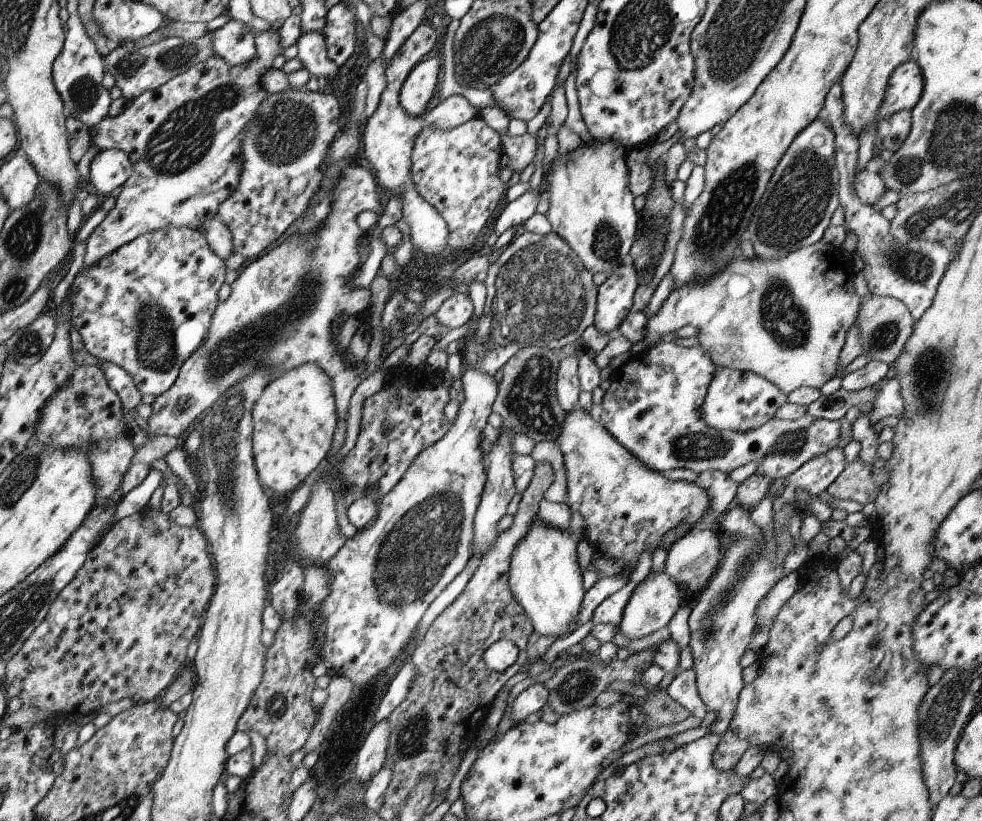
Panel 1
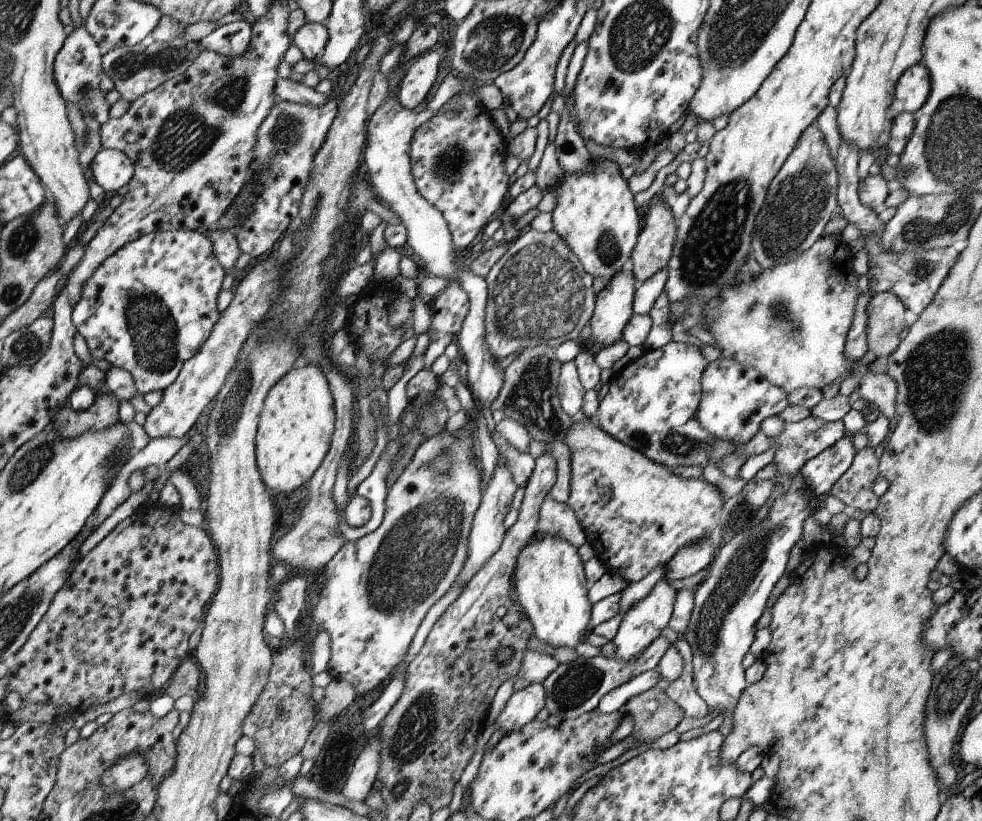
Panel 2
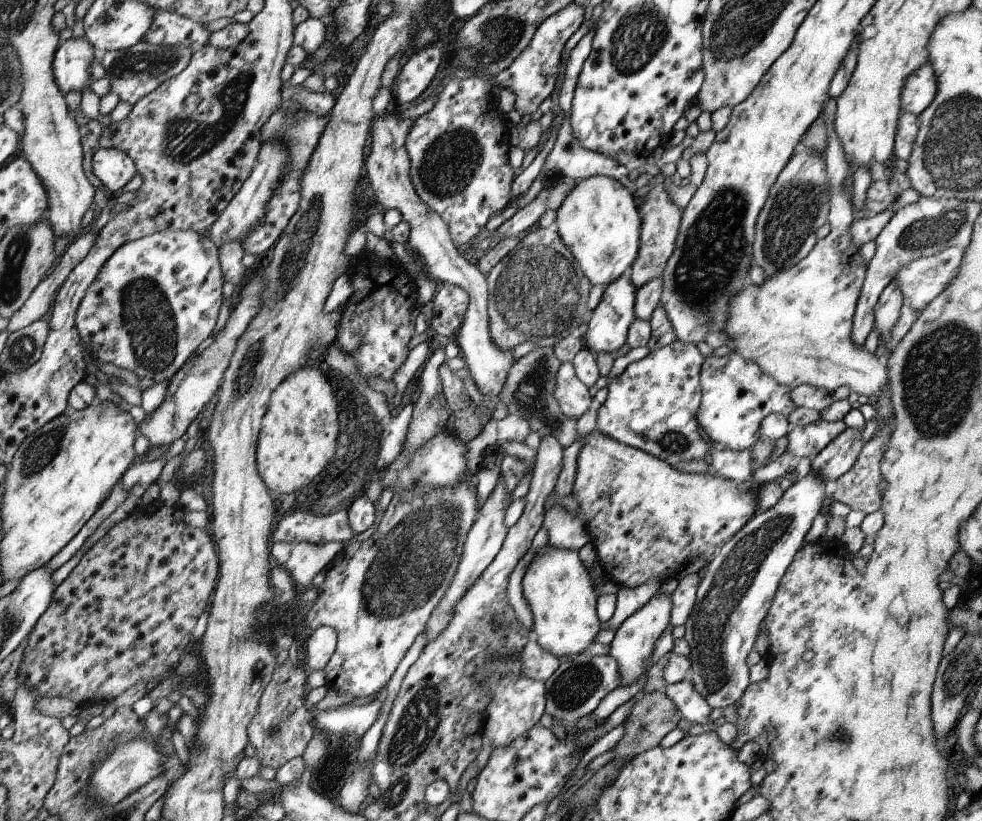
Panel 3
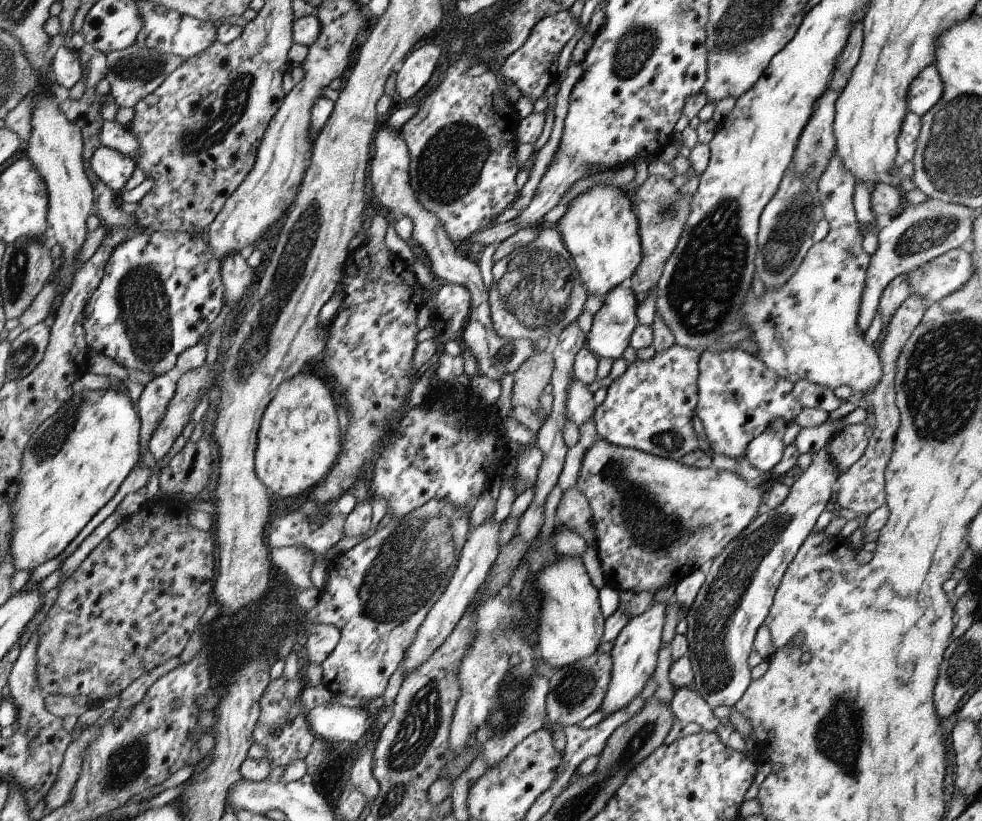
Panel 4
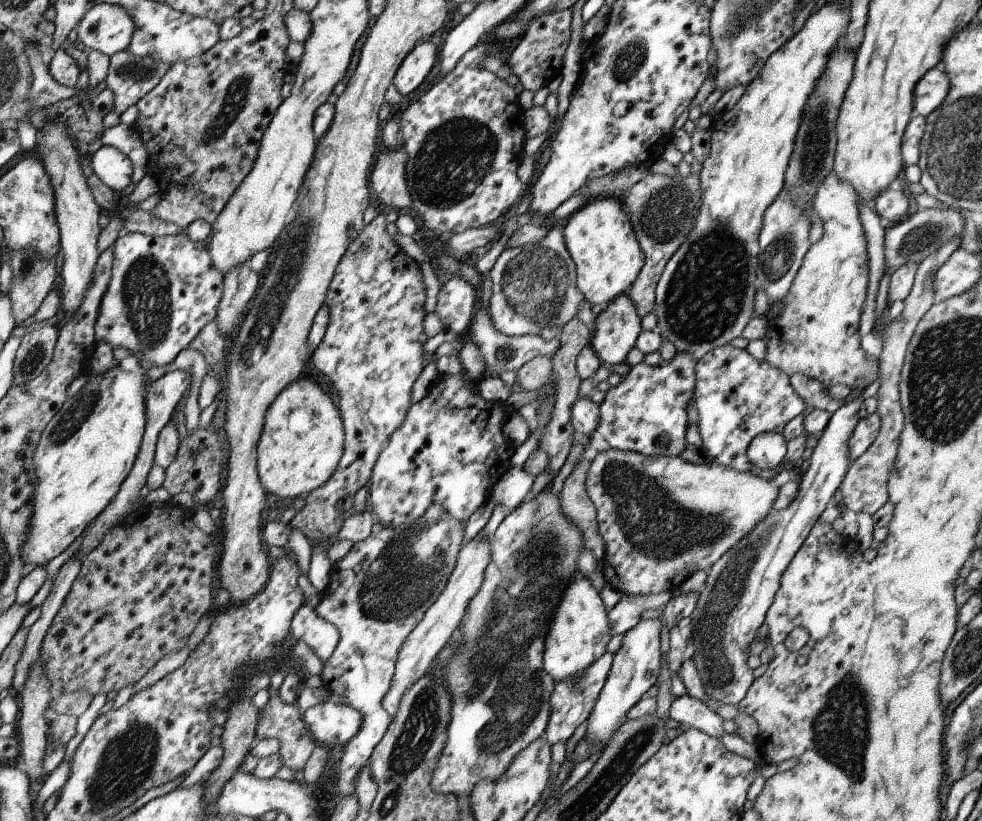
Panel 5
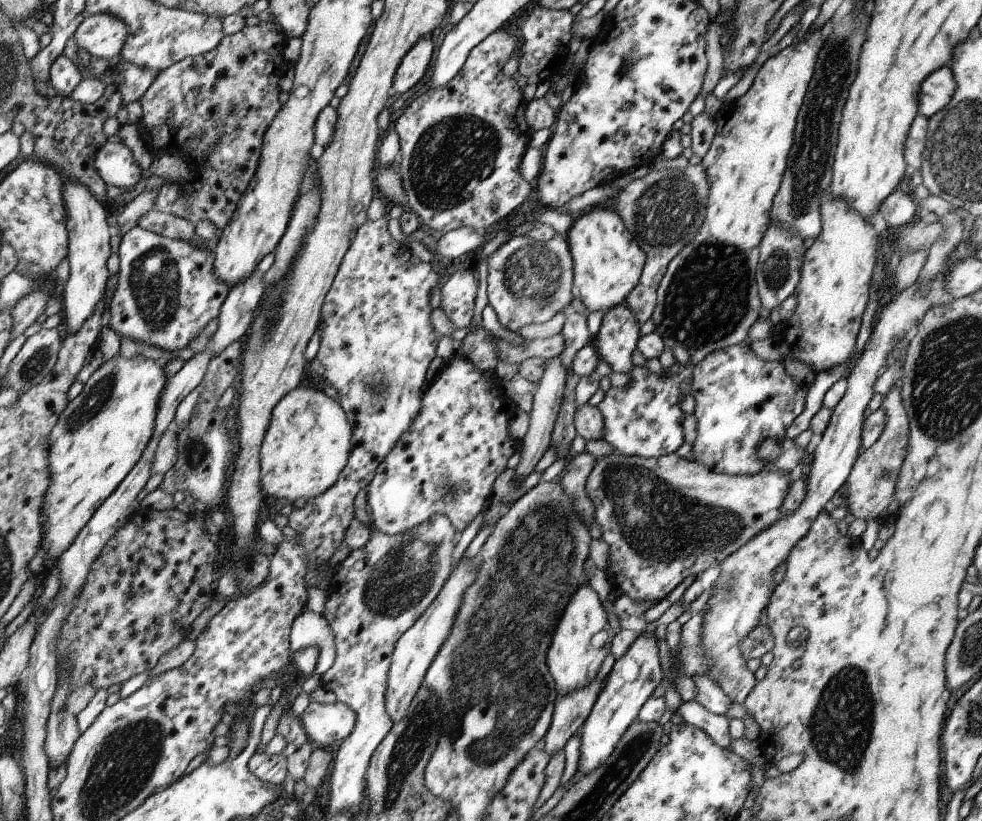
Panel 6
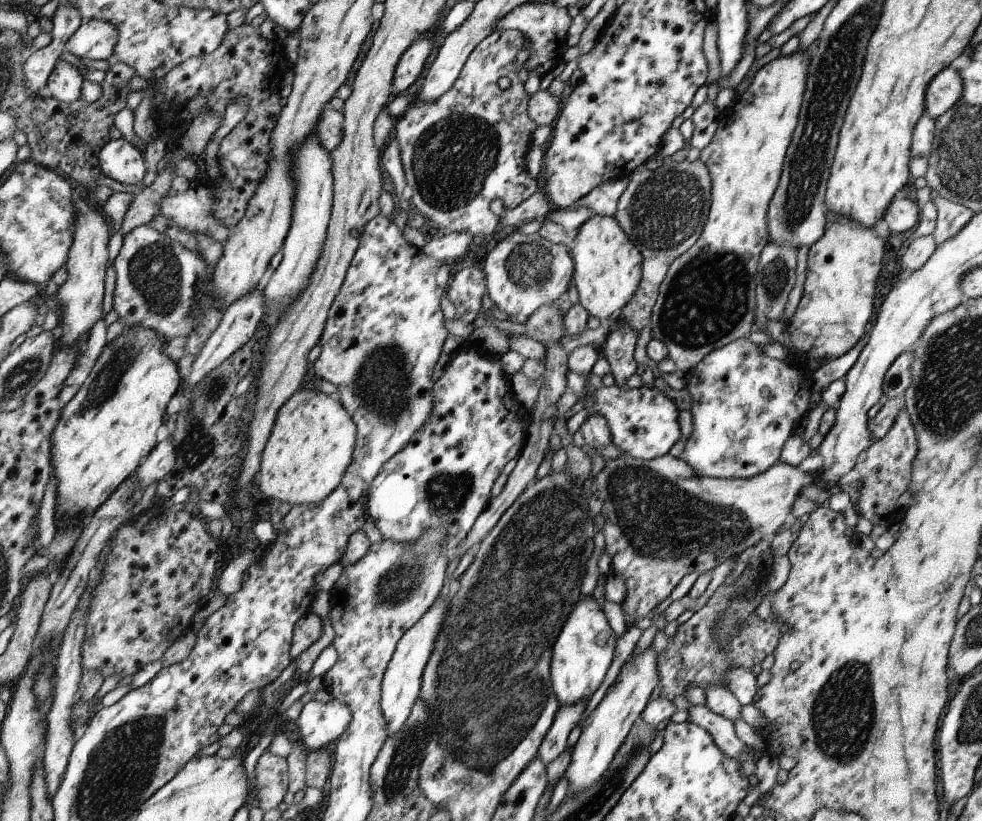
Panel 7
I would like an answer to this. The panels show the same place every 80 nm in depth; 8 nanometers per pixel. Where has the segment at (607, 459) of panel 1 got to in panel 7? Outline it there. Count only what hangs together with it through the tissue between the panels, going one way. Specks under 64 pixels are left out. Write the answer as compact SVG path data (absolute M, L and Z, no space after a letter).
M624 453L616 460L606 461L604 469L594 476L593 483L596 487L594 496L602 501L604 507L601 512L607 515L606 522L604 522L603 533L606 539L606 552L612 558L612 573L624 576L629 586L628 595L621 603L626 626L635 626L635 622L638 619L646 618L649 612L671 596L672 591L687 574L691 572L699 572L702 574L707 571L712 571L718 565L726 562L727 559L734 558L734 556L738 557L742 552L753 547L754 544L761 543L762 540L773 538L778 528L784 524L787 515L790 514L790 510L792 510L796 498L800 496L800 490L806 488L806 486L810 486L810 484L814 482L817 482L817 473L808 473L799 470L798 466L786 464L786 462L776 463L769 471L764 472L762 475L754 476L753 478L730 480L698 476L690 464L686 464L684 460L674 458L674 456L671 455L662 456L657 460L640 460Z

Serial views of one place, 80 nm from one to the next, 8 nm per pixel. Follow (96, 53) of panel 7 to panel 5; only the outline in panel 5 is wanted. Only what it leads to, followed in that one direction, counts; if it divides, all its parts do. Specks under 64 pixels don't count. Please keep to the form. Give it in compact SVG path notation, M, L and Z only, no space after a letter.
M102 3L93 4L77 28L78 40L85 47L108 57L126 51L137 31L133 17L124 8Z

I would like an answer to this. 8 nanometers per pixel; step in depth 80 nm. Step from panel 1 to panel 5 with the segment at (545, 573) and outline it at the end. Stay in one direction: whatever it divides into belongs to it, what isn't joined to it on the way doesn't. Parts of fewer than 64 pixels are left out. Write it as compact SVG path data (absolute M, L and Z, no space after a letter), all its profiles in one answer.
M579 573L564 594L565 598L557 608L549 636L545 640L545 673L555 682L570 680L570 676L588 671L589 667L604 656L612 634L608 628L606 606L588 578Z

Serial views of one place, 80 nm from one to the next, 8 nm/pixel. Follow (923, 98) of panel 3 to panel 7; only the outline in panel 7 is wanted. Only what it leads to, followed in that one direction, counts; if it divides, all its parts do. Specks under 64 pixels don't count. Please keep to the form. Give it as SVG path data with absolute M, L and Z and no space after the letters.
M944 68L926 88L926 106L924 114L931 118L938 119L944 112L954 108L958 100L962 100L964 82L958 70Z

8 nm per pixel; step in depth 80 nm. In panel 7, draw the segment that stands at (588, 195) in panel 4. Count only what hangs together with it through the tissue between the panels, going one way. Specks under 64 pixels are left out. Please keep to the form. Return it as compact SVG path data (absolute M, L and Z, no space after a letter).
M592 216L574 235L574 248L570 251L574 252L574 261L577 262L574 286L580 294L579 304L589 316L612 320L637 294L644 276L644 258L620 222L610 216Z

